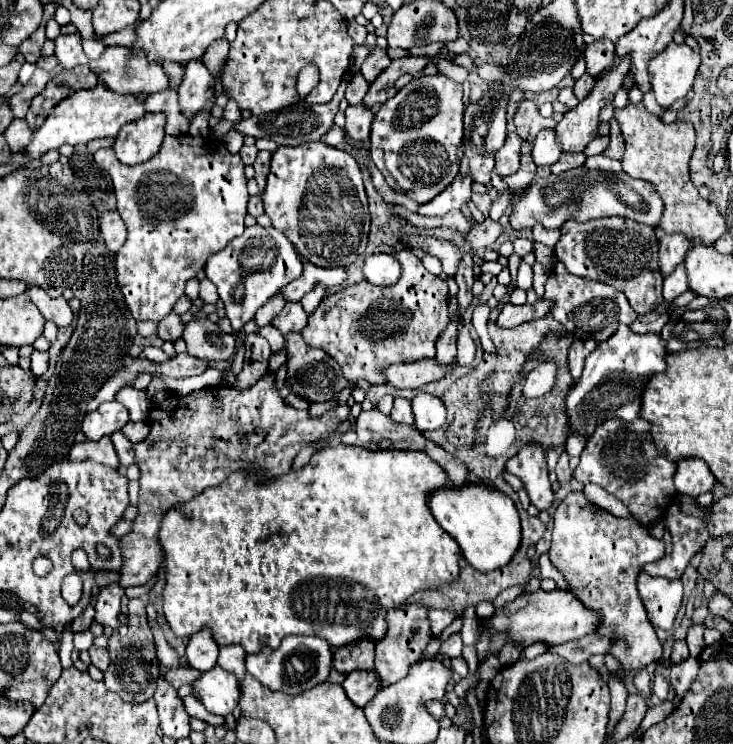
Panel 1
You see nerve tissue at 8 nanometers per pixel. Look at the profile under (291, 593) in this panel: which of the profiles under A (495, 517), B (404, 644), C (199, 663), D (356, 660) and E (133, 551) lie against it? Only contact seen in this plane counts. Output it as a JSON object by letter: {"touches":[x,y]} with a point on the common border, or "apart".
{"A":{"touches":[439,523]},"B":{"touches":[386,621]},"C":{"touches":[208,631]},"D":{"touches":[355,641]},"E":{"touches":[190,500]}}

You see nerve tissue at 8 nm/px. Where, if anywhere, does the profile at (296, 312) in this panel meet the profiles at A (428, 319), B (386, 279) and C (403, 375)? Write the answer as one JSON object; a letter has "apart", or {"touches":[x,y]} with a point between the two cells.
{"A":{"touches":[305,325]},"B":"apart","C":"apart"}

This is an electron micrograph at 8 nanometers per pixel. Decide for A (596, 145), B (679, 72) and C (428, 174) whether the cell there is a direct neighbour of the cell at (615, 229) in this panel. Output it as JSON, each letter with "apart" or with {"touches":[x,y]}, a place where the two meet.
{"A":"apart","B":"apart","C":"apart"}

